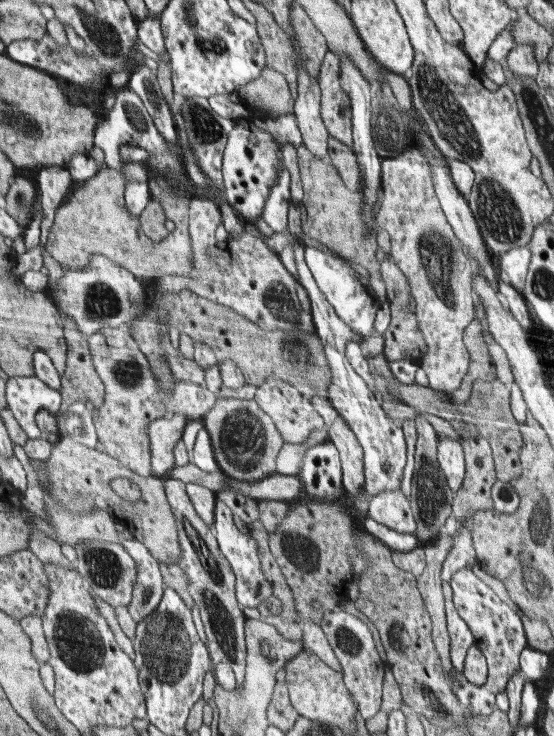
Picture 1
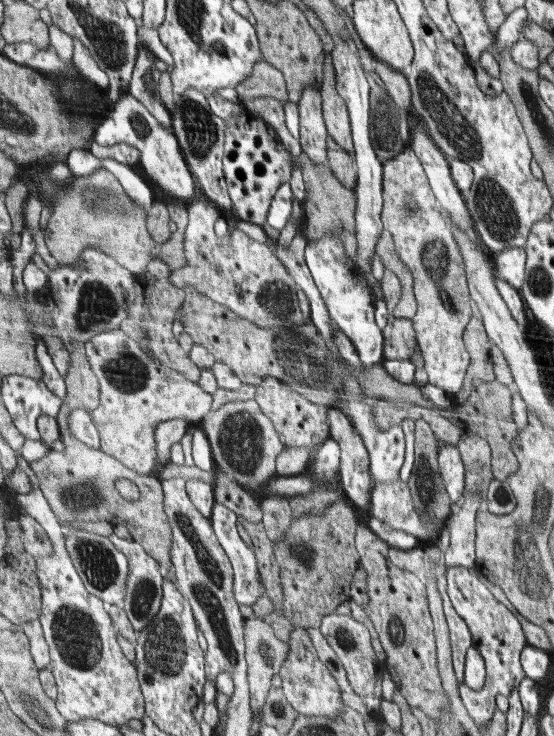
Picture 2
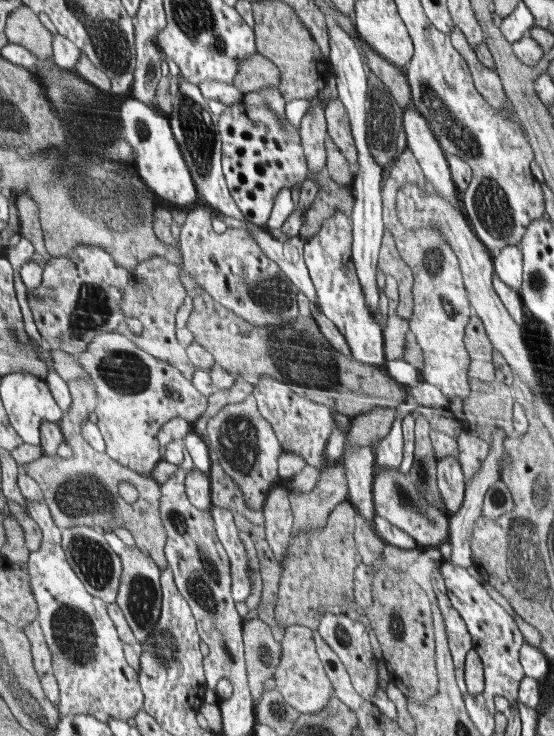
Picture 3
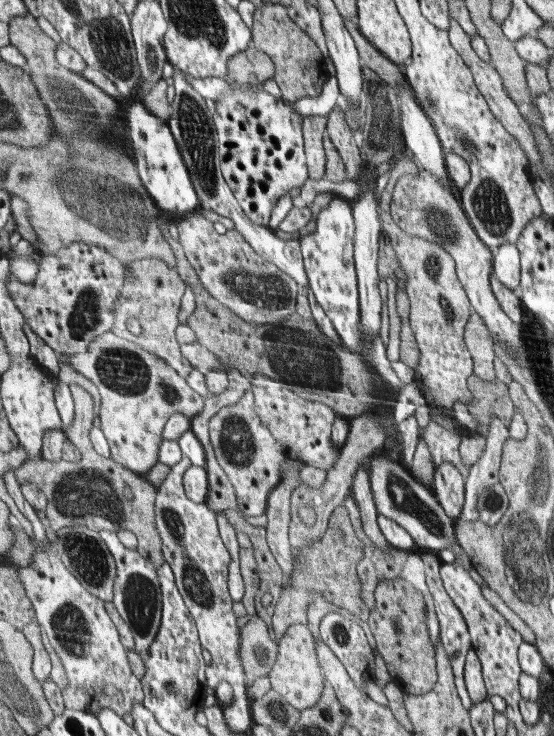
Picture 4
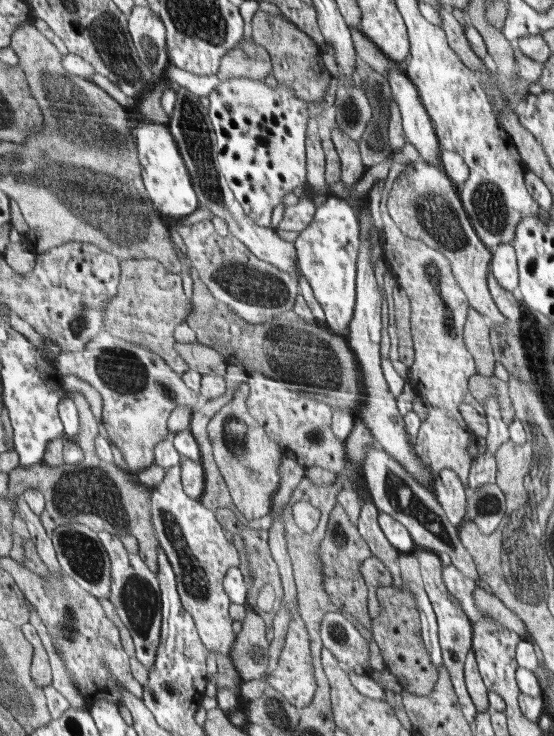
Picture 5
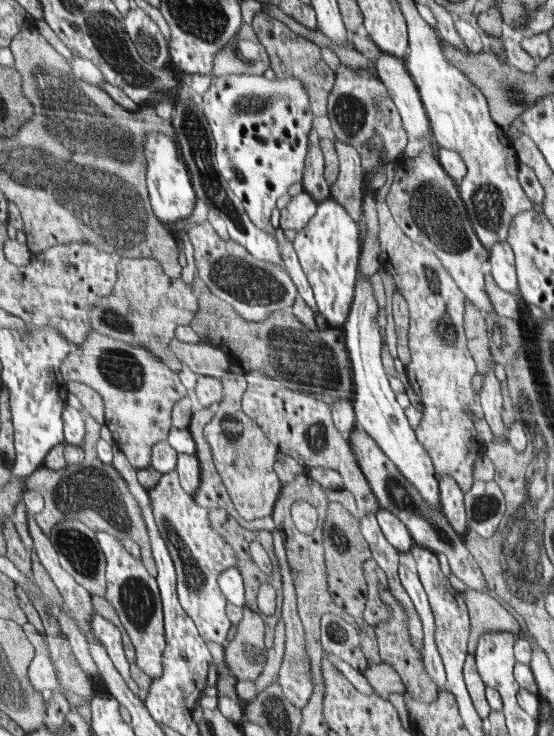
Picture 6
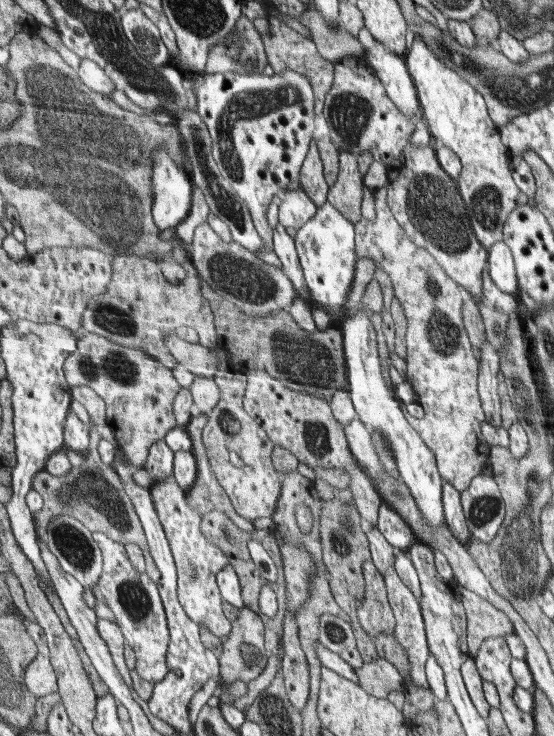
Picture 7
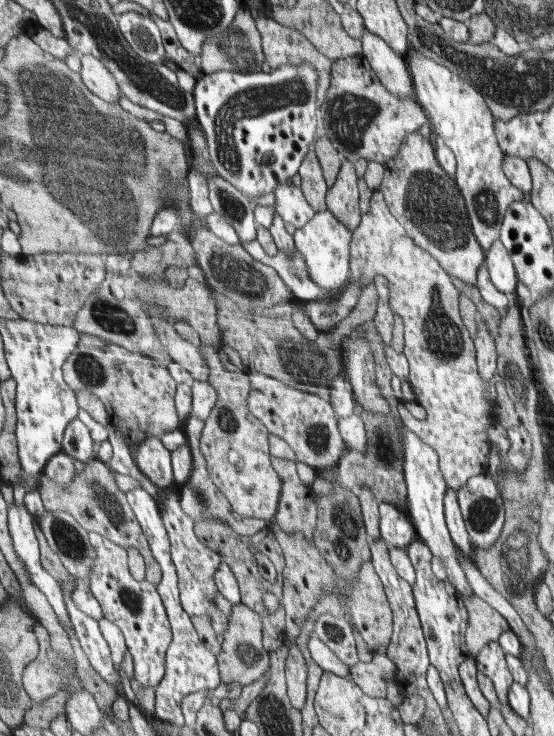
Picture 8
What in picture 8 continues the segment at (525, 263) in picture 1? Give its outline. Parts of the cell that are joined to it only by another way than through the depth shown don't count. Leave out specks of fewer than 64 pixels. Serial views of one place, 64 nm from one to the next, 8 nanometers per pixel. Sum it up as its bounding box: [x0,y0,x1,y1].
[486,240,517,296]

